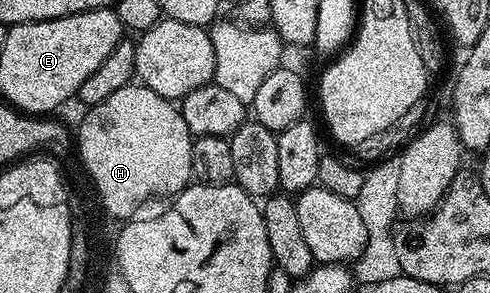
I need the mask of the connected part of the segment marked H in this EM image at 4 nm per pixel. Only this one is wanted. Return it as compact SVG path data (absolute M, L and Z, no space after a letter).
M131 85L116 89L112 97L107 97L100 101L100 105L89 108L83 123L76 128L76 141L82 145L76 151L77 158L90 163L90 183L98 190L103 209L122 219L121 221L129 220L141 203L146 203L157 195L173 197L191 182L194 139L188 125L184 125L181 110L171 100L152 93L152 89L147 87Z

